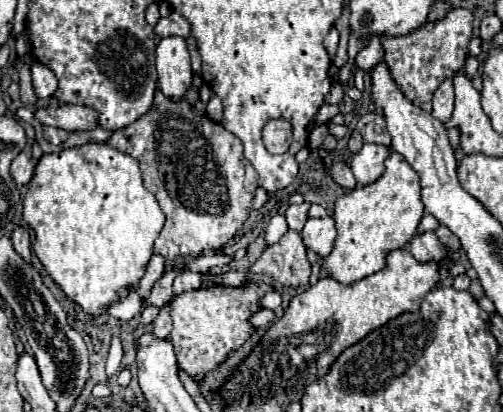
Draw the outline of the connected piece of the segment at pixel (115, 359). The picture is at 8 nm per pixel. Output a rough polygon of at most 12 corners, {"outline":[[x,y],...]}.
{"outline":[[117,337],[111,338],[106,374],[118,374],[123,349]]}

